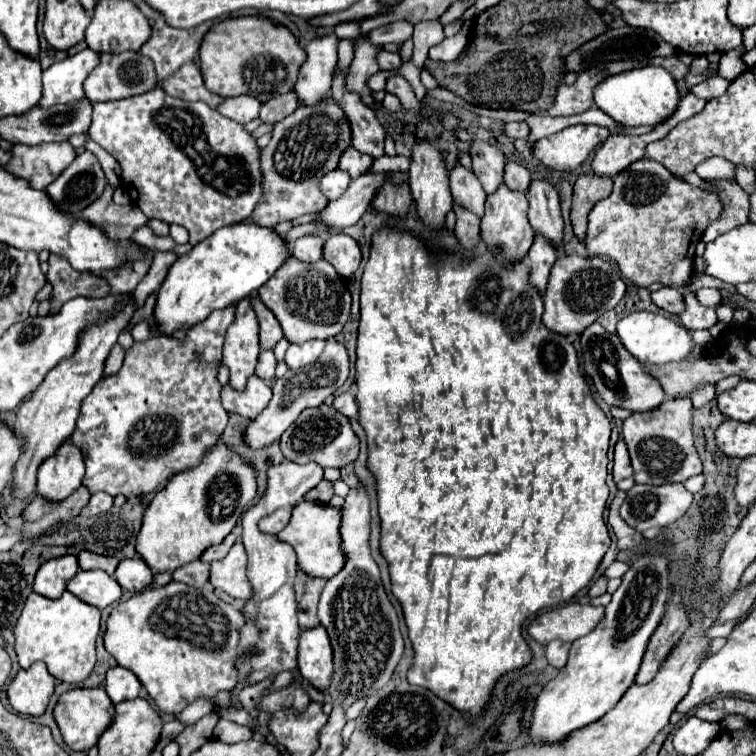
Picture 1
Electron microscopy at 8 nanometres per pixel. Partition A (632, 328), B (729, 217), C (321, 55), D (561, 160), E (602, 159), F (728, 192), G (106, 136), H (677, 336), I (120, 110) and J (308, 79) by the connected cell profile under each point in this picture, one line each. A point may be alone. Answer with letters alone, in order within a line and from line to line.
A H
B F
C J
D
E
G I

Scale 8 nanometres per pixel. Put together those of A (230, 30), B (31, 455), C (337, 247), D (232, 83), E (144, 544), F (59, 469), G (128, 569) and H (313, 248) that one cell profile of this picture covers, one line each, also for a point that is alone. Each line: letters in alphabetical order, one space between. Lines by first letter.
A D
B
C
E
F
G
H

